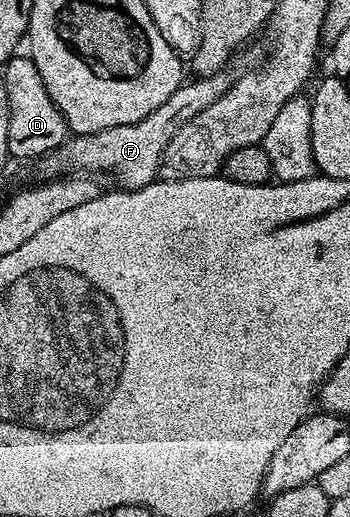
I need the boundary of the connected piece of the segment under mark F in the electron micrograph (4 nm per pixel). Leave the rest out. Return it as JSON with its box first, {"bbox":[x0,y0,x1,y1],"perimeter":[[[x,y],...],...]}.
{"bbox":[42,74,228,190],"perimeter":[[[220,74],[218,76],[201,76],[192,79],[190,82],[184,82],[179,85],[173,94],[153,114],[145,114],[141,122],[133,122],[129,126],[113,126],[109,130],[101,130],[93,134],[84,136],[72,135],[64,140],[63,144],[53,152],[47,153],[42,157],[44,177],[59,178],[64,174],[100,174],[99,172],[112,172],[119,176],[118,187],[126,190],[128,188],[144,188],[147,184],[155,183],[159,174],[159,163],[163,161],[165,146],[205,106],[213,106],[217,98],[227,88],[228,77]]]}

